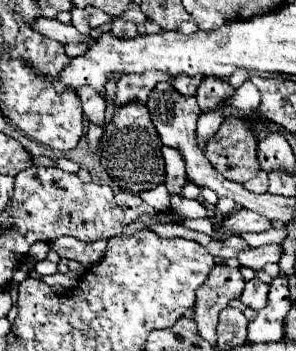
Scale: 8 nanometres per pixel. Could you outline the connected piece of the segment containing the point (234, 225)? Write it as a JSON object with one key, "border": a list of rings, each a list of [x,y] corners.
{"border":[[[238,209],[236,213],[232,213],[224,223],[222,223],[222,229],[218,229],[216,233],[222,235],[222,233],[234,233],[234,235],[242,235],[246,231],[266,231],[270,229],[272,223],[270,219],[266,219],[264,215],[256,213],[256,211],[250,211],[250,209]]]}

